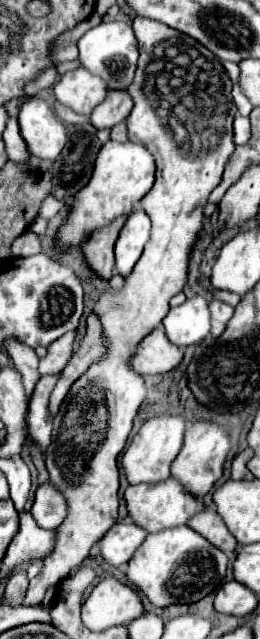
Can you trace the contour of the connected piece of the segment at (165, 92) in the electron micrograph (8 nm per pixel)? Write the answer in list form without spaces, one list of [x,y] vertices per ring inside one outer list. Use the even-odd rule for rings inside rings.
[[[134,18],[132,30],[140,44],[140,60],[138,60],[136,76],[128,86],[128,92],[134,100],[134,108],[126,118],[126,124],[128,124],[128,138],[132,142],[144,144],[156,158],[156,182],[152,190],[140,200],[144,212],[152,220],[152,234],[132,274],[126,278],[124,286],[120,290],[108,286],[100,294],[98,302],[94,304],[92,312],[98,316],[102,324],[106,352],[72,384],[68,396],[64,398],[54,418],[52,444],[46,452],[46,468],[52,482],[68,498],[68,518],[62,522],[62,526],[58,526],[56,548],[50,556],[44,558],[42,572],[30,580],[22,606],[42,604],[46,590],[50,586],[56,586],[66,576],[70,576],[70,572],[78,568],[82,560],[88,558],[90,548],[118,520],[118,488],[120,488],[118,454],[122,452],[128,440],[128,434],[134,426],[134,418],[140,410],[140,402],[144,402],[144,396],[146,396],[146,382],[140,374],[132,370],[130,356],[132,352],[136,352],[138,342],[164,320],[164,316],[168,314],[168,300],[184,288],[188,278],[188,250],[192,248],[198,232],[202,230],[202,210],[208,202],[210,192],[220,184],[226,160],[234,152],[232,120],[236,114],[236,106],[232,102],[232,80],[224,70],[222,62],[194,38],[166,24],[160,24],[156,20]]]

